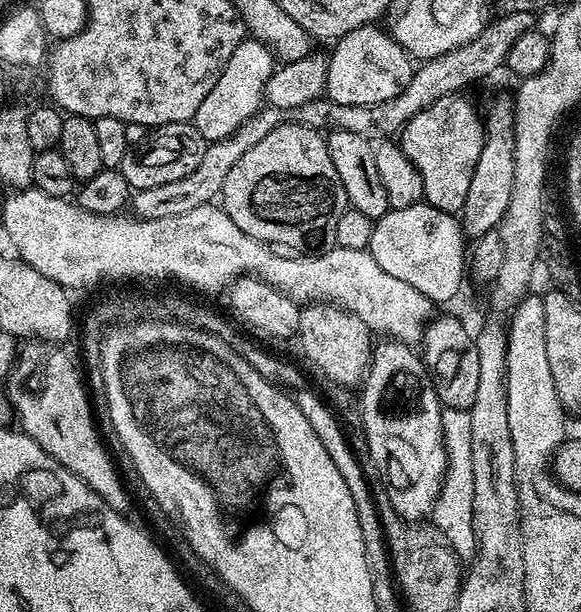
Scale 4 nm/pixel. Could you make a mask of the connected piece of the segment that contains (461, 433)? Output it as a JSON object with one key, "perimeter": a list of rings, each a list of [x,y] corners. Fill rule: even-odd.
{"perimeter":[[[444,408],[440,413],[442,430],[444,431],[444,445],[448,455],[448,469],[444,475],[444,485],[432,507],[431,523],[436,525],[442,534],[446,534],[446,542],[461,558],[475,557],[478,547],[476,525],[472,518],[472,499],[474,498],[474,474],[470,462],[470,411]]]}

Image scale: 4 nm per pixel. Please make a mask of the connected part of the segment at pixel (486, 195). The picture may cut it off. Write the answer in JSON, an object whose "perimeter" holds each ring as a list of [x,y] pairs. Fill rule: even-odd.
{"perimeter":[[[498,97],[484,112],[485,137],[482,154],[479,155],[474,177],[470,180],[469,193],[460,221],[465,235],[475,238],[497,229],[511,200],[512,186],[515,178],[513,144],[513,110],[509,97]]]}

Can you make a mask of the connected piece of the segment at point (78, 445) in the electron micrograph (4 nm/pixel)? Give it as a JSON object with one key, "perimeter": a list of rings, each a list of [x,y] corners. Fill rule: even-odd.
{"perimeter":[[[30,340],[25,344],[27,344],[25,347],[23,345],[19,349],[17,361],[6,378],[8,400],[12,403],[12,411],[18,419],[18,424],[20,420],[19,427],[30,439],[38,442],[38,446],[42,446],[42,450],[46,450],[50,458],[54,458],[63,468],[85,480],[114,511],[127,513],[129,511],[128,492],[124,489],[119,474],[116,473],[117,465],[114,463],[114,456],[100,435],[97,417],[88,405],[86,390],[71,358],[60,349],[63,347],[51,341]]]}

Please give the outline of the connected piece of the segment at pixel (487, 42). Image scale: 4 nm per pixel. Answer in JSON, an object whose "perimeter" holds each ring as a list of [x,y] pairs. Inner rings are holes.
{"perimeter":[[[513,12],[499,18],[493,19],[482,30],[482,34],[478,34],[478,38],[458,46],[458,50],[450,50],[438,58],[423,61],[413,71],[406,90],[402,90],[402,94],[386,102],[370,106],[342,106],[333,100],[321,98],[306,102],[297,108],[289,108],[287,112],[283,108],[261,107],[260,111],[255,112],[234,135],[227,136],[224,140],[211,141],[194,174],[186,174],[186,178],[178,178],[178,182],[166,182],[166,186],[155,188],[156,204],[144,204],[143,195],[133,195],[130,201],[131,211],[141,220],[153,220],[186,214],[186,210],[213,203],[223,193],[226,174],[234,170],[234,162],[238,162],[238,158],[242,158],[242,154],[246,154],[250,146],[258,146],[258,142],[262,142],[262,138],[266,138],[270,130],[285,123],[286,116],[293,124],[304,124],[317,130],[350,130],[350,134],[362,134],[362,138],[373,142],[384,142],[395,137],[404,124],[410,122],[410,118],[414,118],[414,114],[426,110],[426,106],[430,106],[438,98],[463,93],[467,84],[472,84],[475,80],[484,80],[487,76],[494,75],[499,68],[505,67],[510,46],[514,46],[514,42],[518,42],[522,34],[530,31],[534,16],[531,12]]]}

